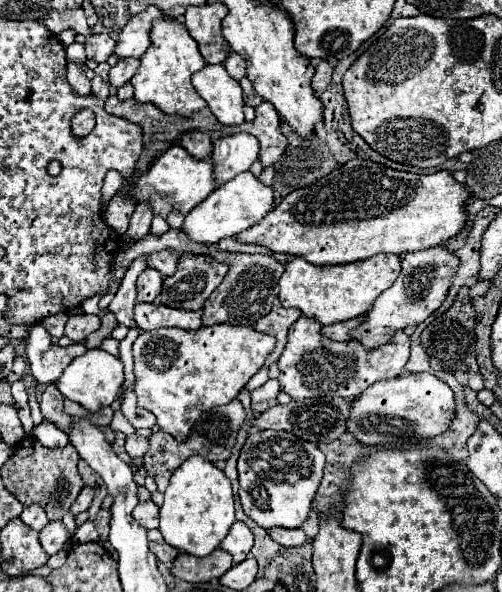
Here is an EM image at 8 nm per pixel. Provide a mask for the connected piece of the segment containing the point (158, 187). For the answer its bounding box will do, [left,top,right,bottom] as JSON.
[134,146,216,216]

